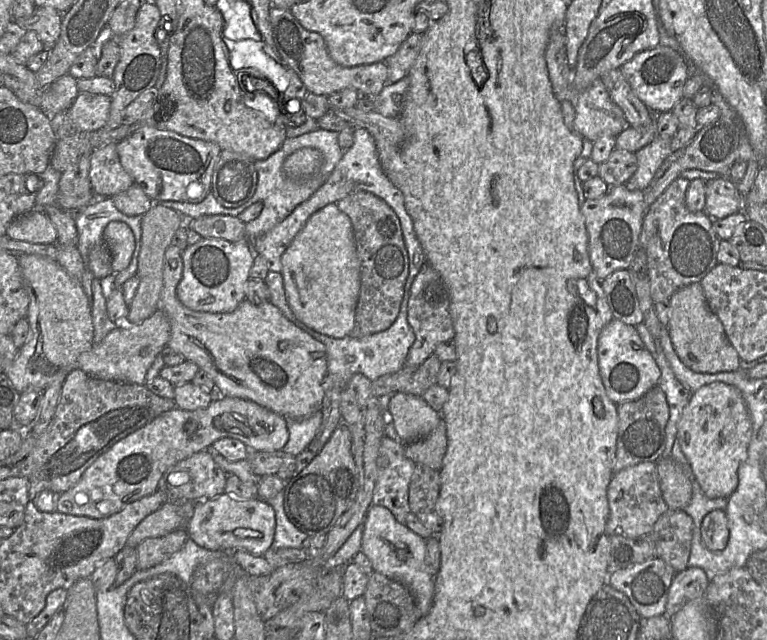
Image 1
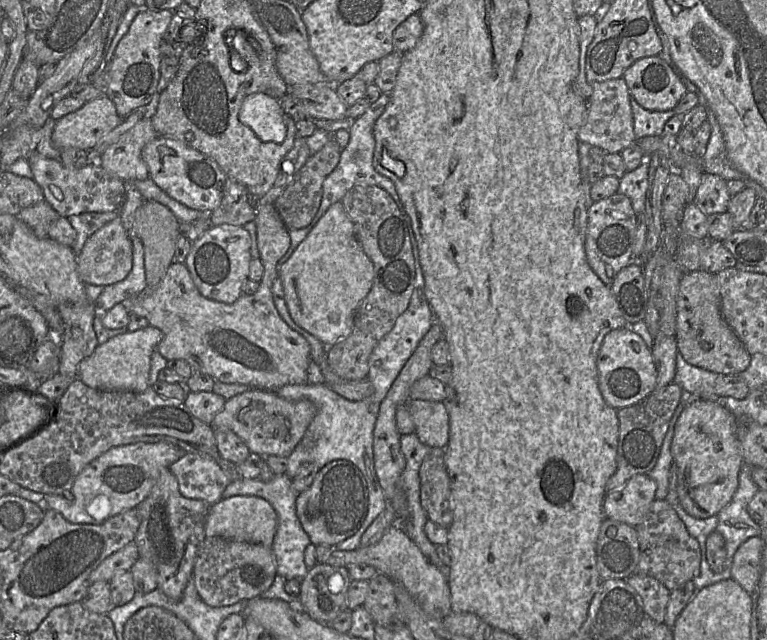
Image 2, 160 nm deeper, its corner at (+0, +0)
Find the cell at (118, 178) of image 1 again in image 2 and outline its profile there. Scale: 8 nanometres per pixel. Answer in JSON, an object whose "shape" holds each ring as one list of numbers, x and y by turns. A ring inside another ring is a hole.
{"shape":[[143,118,124,133,99,158,99,164,108,172,118,176,128,185,149,177,142,150,146,144,157,138,151,118]]}

